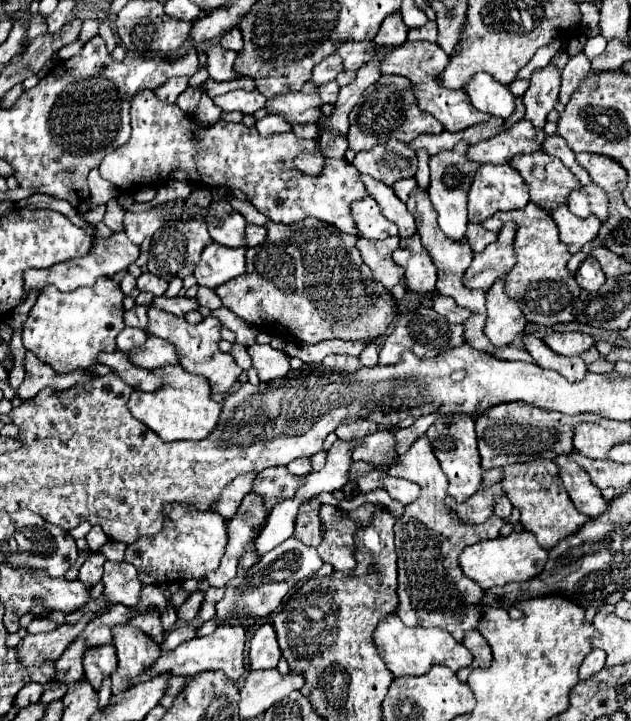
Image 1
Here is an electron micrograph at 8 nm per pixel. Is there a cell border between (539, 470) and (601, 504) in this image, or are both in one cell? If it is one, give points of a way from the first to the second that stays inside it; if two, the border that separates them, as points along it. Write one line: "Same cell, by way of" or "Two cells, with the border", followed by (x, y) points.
Two cells, with the border (554, 460), (558, 467), (558, 476), (561, 478), (561, 483), (565, 486), (571, 501), (575, 504), (578, 512), (585, 514), (589, 518)

